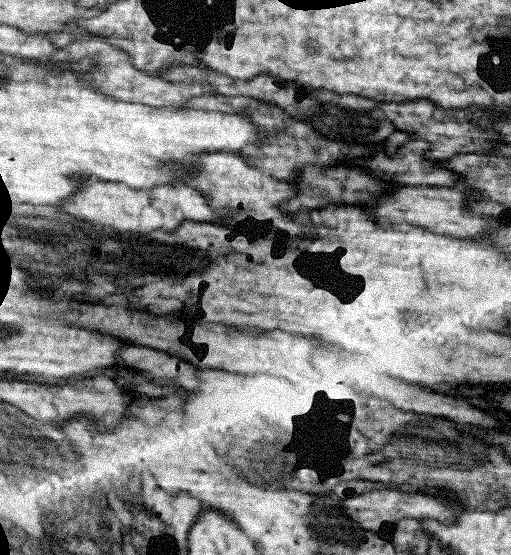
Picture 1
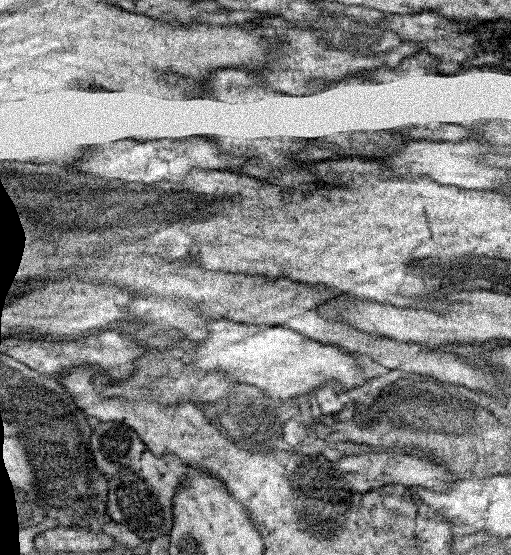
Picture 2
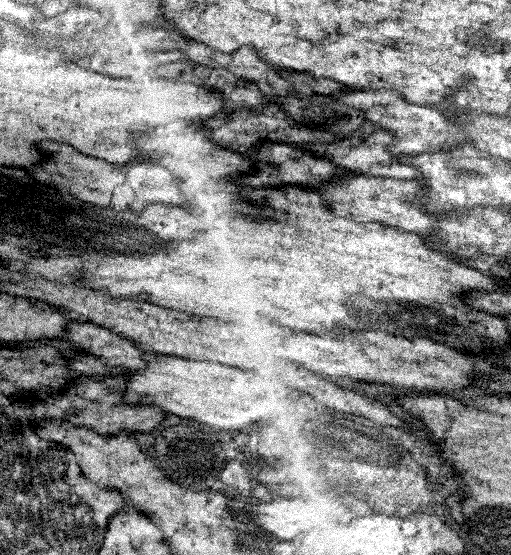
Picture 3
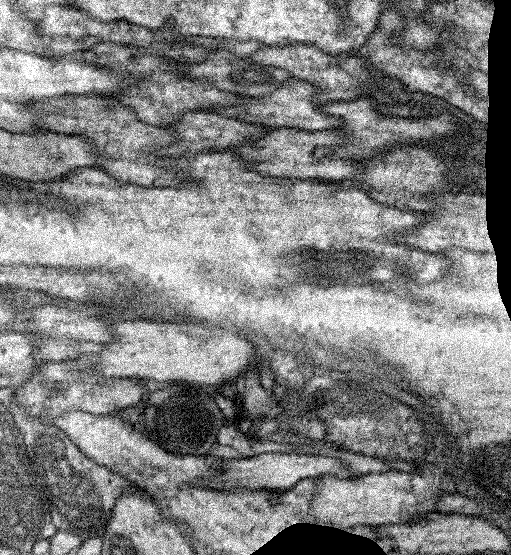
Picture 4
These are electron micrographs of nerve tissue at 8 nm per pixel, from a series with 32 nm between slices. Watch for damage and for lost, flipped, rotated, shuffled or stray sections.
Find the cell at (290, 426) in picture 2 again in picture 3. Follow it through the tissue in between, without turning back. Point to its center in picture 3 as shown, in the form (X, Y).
(234, 475)

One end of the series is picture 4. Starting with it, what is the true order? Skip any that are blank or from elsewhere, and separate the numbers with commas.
4, 3, 1, 2

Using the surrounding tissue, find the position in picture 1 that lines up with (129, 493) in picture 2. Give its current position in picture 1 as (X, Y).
(142, 531)

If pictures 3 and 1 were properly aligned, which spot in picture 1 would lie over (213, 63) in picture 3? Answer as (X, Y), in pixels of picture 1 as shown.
(234, 92)

